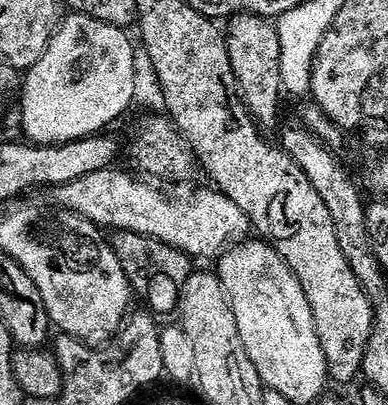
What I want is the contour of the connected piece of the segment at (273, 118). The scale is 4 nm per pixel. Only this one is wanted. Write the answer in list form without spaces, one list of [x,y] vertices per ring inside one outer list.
[[[246,16],[233,23],[234,31],[226,38],[230,53],[232,72],[238,78],[238,90],[250,117],[254,119],[259,131],[277,131],[278,101],[284,98],[282,77],[280,76],[280,36],[273,21],[257,16]]]

